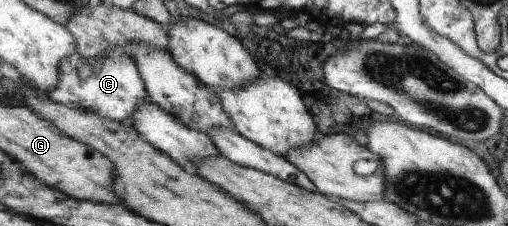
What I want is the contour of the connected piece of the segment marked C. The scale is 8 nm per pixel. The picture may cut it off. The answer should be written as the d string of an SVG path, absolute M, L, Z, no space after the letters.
M114 46L103 57L93 60L82 58L78 52L64 57L59 64L57 85L46 94L55 103L94 111L127 126L131 126L132 114L138 108L138 103L148 101L138 69L124 46Z

